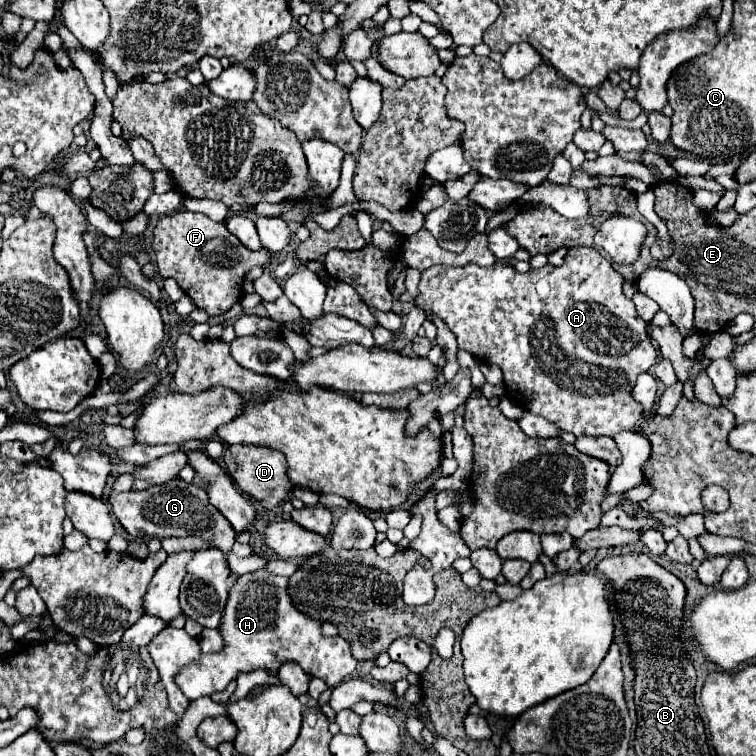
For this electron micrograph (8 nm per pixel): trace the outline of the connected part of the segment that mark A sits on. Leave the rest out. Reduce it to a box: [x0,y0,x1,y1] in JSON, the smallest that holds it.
[414,246,656,436]

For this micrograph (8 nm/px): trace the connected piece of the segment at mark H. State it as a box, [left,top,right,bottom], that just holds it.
[174,570,356,702]

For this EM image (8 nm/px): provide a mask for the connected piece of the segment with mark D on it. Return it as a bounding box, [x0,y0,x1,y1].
[224,446,292,510]

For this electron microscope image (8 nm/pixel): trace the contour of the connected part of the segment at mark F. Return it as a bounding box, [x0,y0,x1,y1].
[154,210,270,316]

